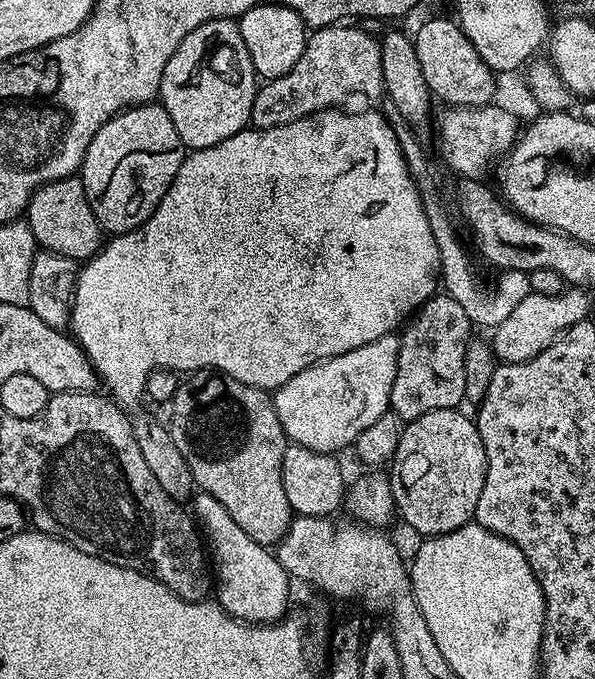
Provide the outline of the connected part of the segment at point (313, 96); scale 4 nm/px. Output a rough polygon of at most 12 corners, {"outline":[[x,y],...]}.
{"outline":[[315,29],[261,83],[251,127],[327,108],[370,112],[385,95],[380,40]]}

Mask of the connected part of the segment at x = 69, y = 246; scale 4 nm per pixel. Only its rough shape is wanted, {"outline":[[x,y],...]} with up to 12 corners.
{"outline":[[79,175],[41,184],[26,219],[45,252],[87,262],[102,229]]}

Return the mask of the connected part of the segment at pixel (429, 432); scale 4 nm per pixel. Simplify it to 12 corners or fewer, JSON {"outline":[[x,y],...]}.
{"outline":[[464,410],[407,421],[392,497],[420,538],[473,523],[486,446]]}

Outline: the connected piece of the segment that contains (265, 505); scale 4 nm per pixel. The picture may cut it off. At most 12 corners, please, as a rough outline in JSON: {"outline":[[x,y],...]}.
{"outline":[[201,370],[170,402],[193,485],[254,542],[294,513],[272,396]]}

